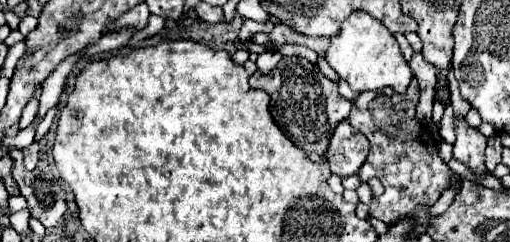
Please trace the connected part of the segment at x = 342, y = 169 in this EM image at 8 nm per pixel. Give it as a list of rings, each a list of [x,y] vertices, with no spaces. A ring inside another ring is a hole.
[[[346,119],[338,123],[324,159],[330,165],[330,171],[340,177],[356,175],[368,155],[368,139],[360,135]]]

